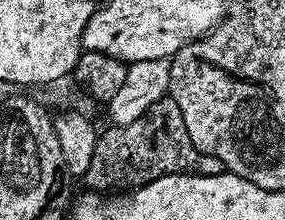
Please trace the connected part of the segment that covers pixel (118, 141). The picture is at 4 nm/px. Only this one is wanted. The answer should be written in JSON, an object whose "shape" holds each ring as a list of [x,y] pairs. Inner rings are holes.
{"shape":[[[160,98],[138,119],[127,126],[110,127],[106,134],[94,142],[92,159],[84,178],[85,188],[99,195],[117,191],[137,191],[141,185],[152,185],[156,179],[173,173],[195,173],[201,177],[219,177],[224,172],[220,159],[202,153],[188,139],[184,115],[176,107],[174,98]]]}

